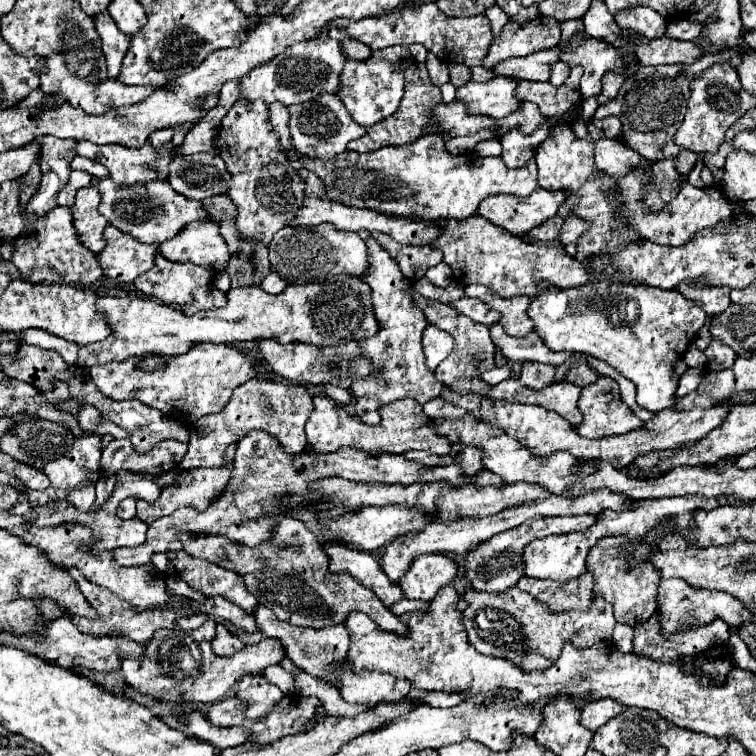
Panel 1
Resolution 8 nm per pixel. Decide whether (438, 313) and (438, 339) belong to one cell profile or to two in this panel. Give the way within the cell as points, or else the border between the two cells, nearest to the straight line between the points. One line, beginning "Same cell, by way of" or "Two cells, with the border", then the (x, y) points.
Two cells, with the border (429, 323), (440, 330), (445, 330), (454, 338), (452, 352), (449, 353), (449, 356), (443, 362), (440, 362), (434, 373)

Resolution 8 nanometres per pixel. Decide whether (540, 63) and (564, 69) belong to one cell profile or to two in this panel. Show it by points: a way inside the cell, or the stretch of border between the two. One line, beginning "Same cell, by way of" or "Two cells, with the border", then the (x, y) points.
Two cells, with the border (549, 83), (551, 76), (550, 66), (560, 61)

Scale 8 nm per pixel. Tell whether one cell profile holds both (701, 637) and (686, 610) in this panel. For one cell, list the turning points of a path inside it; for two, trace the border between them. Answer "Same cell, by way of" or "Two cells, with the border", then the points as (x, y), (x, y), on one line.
Two cells, with the border (655, 615), (659, 616), (660, 634), (667, 637), (677, 635), (678, 632), (689, 631), (689, 629), (706, 627), (717, 619), (722, 619), (728, 628)

